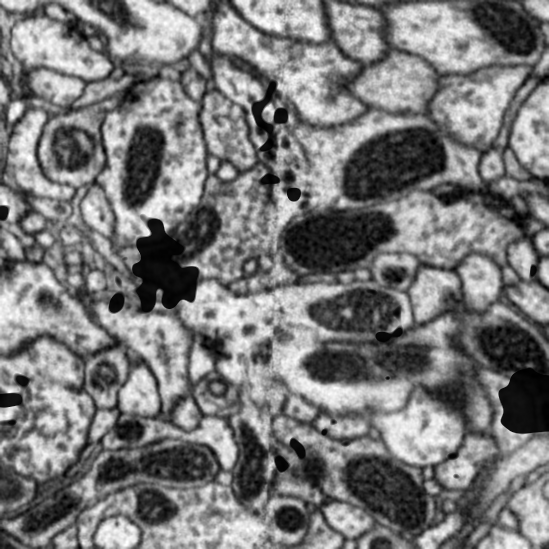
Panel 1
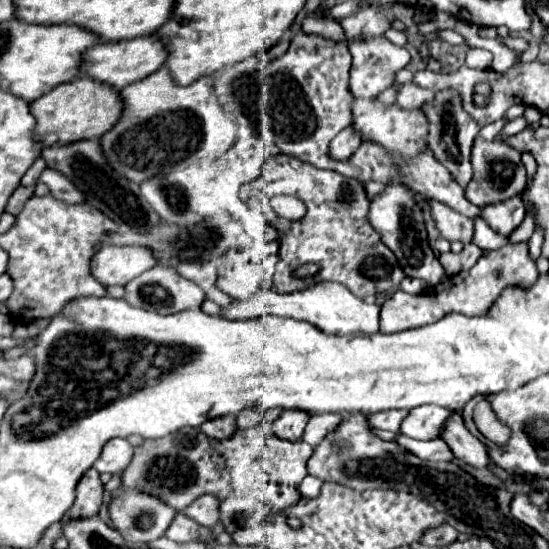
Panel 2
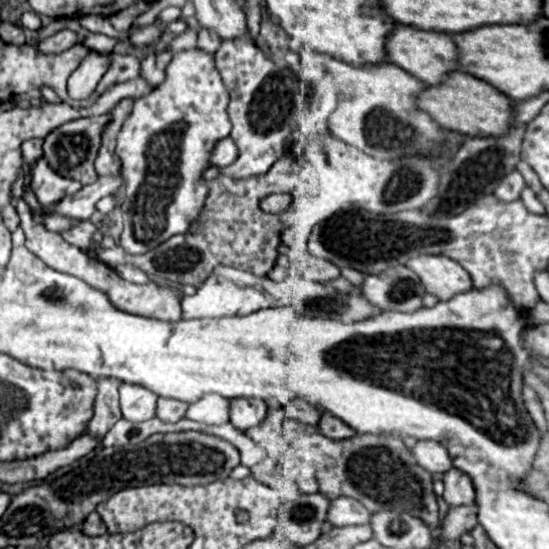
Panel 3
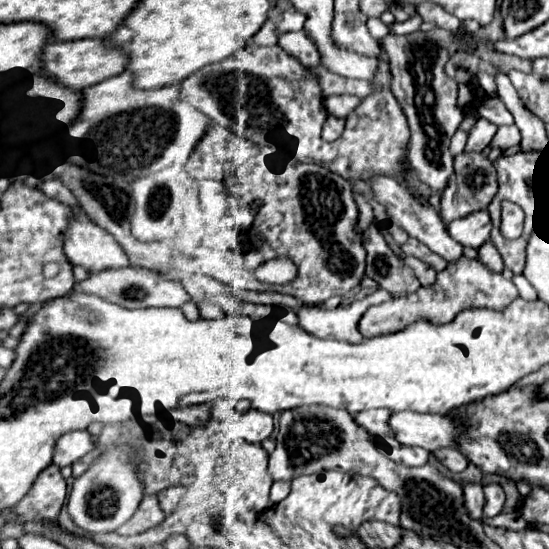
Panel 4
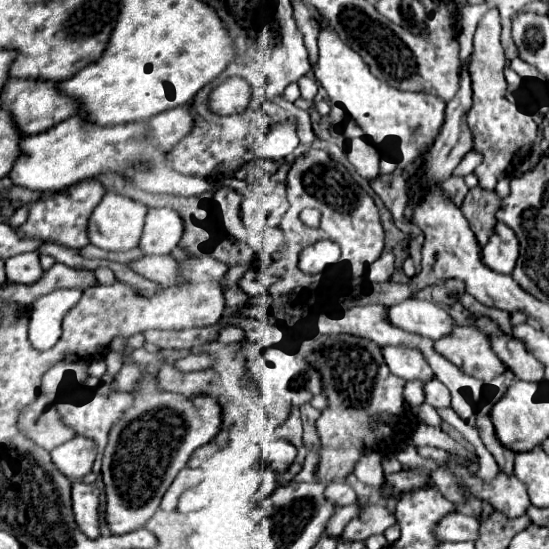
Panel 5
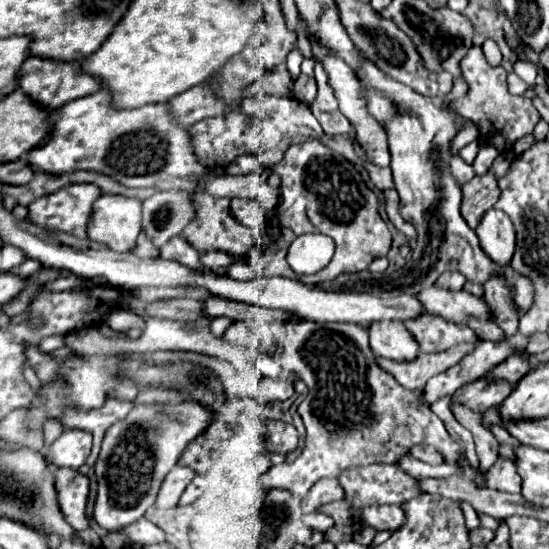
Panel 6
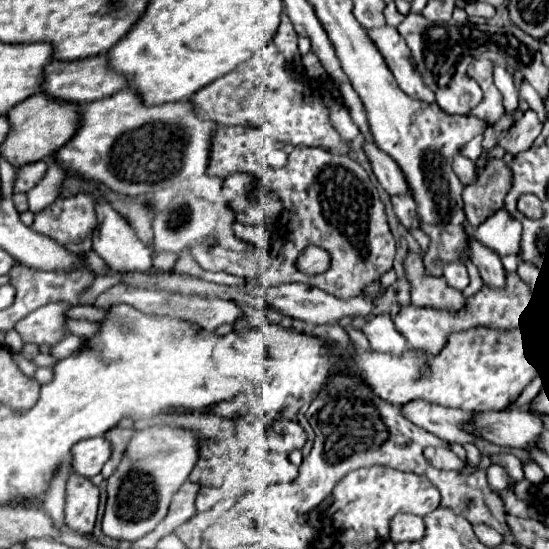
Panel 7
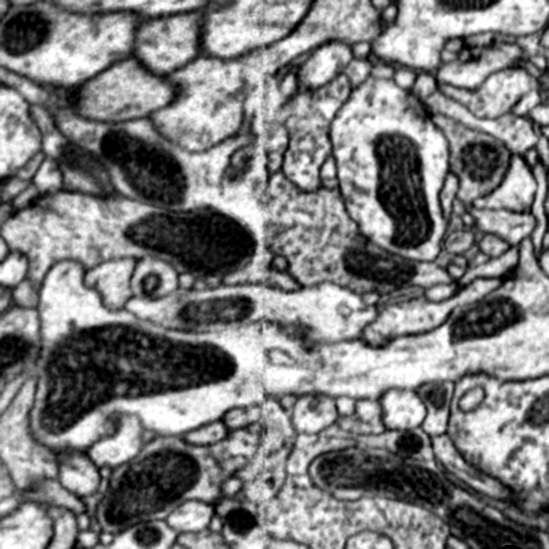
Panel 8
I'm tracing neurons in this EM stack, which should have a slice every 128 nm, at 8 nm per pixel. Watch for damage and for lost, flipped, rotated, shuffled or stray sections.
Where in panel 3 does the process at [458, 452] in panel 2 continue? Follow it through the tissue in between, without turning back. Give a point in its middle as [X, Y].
[106, 411]

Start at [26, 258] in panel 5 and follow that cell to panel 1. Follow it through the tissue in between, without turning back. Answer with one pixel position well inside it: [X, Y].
[547, 243]

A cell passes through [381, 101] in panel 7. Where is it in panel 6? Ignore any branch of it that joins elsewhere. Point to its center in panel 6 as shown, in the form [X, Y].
[421, 154]

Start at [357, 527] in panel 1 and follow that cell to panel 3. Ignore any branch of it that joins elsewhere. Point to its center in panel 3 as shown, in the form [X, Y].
[345, 511]

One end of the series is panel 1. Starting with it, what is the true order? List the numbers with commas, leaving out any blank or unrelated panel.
1, 8, 3, 2, 4, 7, 6, 5

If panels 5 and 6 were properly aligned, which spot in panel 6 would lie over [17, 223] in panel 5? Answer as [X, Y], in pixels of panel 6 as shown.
[12, 213]

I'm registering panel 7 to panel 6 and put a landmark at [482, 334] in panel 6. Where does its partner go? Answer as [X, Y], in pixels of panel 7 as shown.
[488, 339]

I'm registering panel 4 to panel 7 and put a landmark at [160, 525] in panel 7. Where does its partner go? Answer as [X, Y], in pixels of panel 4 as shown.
[123, 518]

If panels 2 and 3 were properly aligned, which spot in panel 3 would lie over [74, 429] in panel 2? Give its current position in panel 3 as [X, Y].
[474, 433]

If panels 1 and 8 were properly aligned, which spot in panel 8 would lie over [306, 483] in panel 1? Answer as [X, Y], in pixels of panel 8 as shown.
[223, 487]

